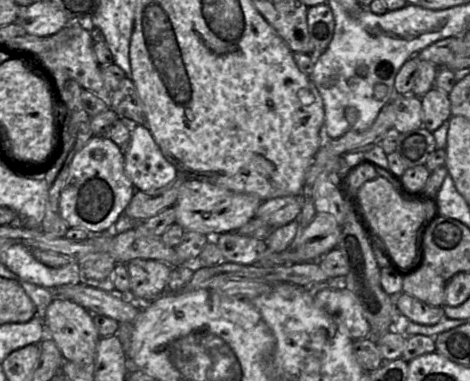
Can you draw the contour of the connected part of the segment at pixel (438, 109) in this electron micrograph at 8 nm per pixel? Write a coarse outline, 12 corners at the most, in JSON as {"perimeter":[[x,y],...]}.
{"perimeter":[[435,86],[421,97],[431,133],[452,116],[448,94]]}

